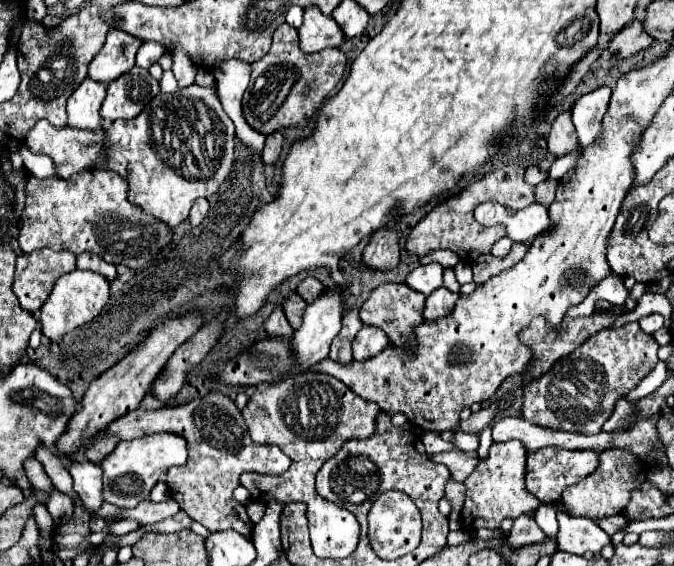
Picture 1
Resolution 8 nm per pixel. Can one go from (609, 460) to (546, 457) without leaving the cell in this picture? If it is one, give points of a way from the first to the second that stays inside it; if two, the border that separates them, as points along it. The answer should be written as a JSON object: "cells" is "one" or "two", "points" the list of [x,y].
{"cells":"two","points":[[560,501],[563,490],[566,490],[573,484],[578,484],[583,478],[590,476],[591,472],[595,471],[595,468],[599,465],[599,453]]}

